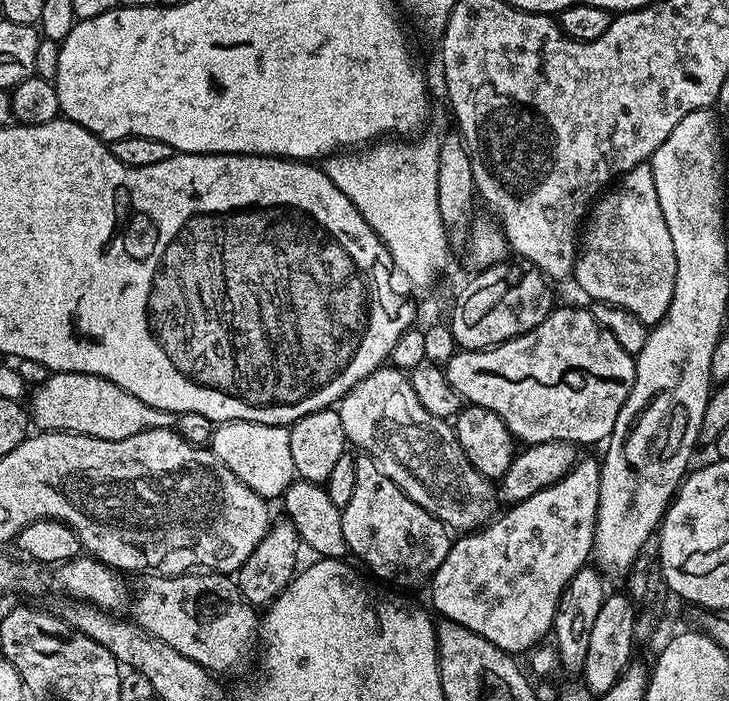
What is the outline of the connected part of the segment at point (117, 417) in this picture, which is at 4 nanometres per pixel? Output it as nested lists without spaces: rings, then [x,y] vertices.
[[[54,372],[46,382],[35,385],[33,392],[36,393],[32,396],[32,408],[30,404],[30,420],[45,432],[77,432],[103,440],[121,440],[146,430],[172,428],[177,423],[177,413],[146,406],[146,402],[101,376]]]

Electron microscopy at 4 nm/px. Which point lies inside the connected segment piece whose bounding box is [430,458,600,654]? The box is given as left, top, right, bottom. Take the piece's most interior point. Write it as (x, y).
(504, 581)

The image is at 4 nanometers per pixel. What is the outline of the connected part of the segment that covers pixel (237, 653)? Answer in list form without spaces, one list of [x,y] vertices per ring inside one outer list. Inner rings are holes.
[[[207,570],[184,572],[181,576],[149,575],[140,589],[135,589],[130,604],[131,619],[142,630],[174,646],[209,672],[228,672],[248,656],[258,640],[258,612],[245,600],[231,575]]]

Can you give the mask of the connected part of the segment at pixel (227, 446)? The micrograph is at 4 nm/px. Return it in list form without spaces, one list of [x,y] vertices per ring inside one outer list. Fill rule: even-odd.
[[[225,420],[217,423],[212,430],[212,441],[210,451],[227,466],[230,474],[234,474],[254,494],[264,497],[265,501],[272,502],[272,499],[283,497],[292,481],[297,479],[294,470],[294,457],[290,455],[290,434],[288,428],[282,424],[263,424],[262,422],[246,422],[245,420]]]

